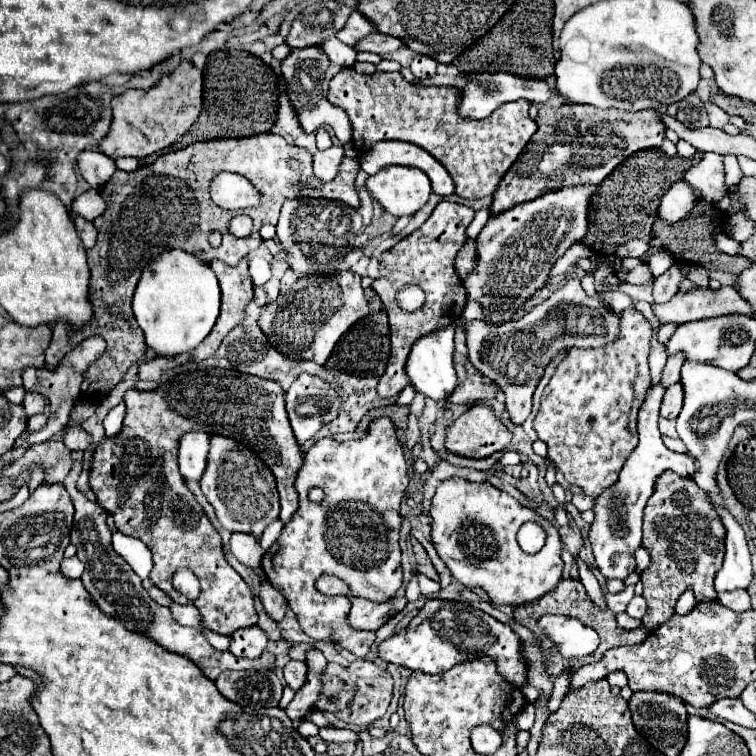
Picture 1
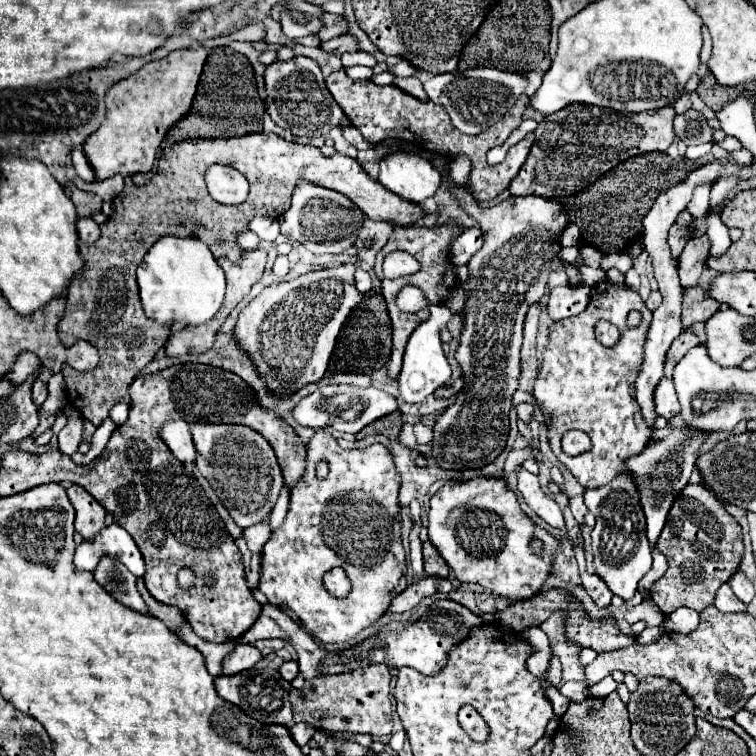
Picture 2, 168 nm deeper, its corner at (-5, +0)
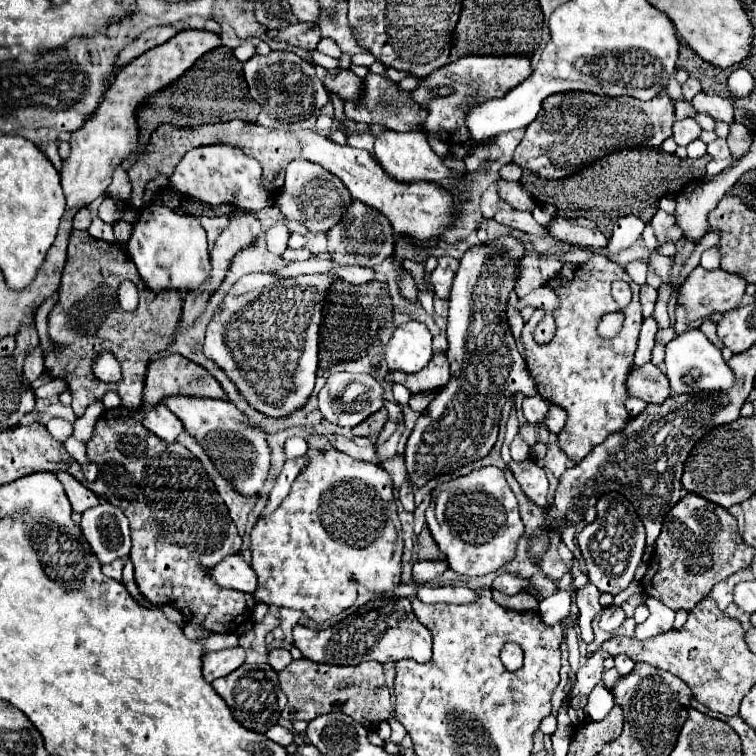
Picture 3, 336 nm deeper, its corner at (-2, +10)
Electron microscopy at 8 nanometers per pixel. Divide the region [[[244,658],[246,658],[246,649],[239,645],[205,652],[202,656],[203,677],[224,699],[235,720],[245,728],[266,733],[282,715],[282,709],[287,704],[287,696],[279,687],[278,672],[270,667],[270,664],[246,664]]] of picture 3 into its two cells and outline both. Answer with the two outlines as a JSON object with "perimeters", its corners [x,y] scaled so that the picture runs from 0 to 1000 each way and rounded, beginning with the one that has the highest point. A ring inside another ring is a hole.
{"perimeters":[[[[312,853],[308,857],[271,862],[267,868],[267,886],[270,899],[280,903],[287,897],[295,897],[312,884],[324,878],[325,858]]],[[[354,877],[320,878],[300,894],[282,899],[279,906],[296,925],[311,952],[337,968],[352,970],[357,962],[361,962],[380,931],[380,921],[369,909],[368,889]]]]}

